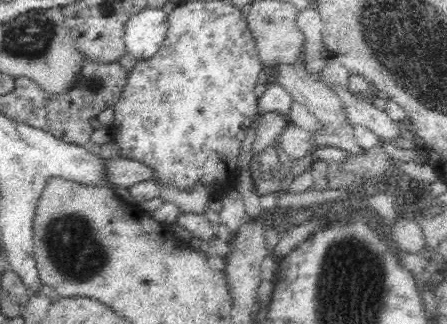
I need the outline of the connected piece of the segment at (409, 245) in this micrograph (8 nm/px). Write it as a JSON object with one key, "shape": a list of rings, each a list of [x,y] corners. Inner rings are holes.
{"shape":[[[397,218],[392,221],[389,238],[401,254],[421,253],[427,249],[423,230],[414,219]]]}

